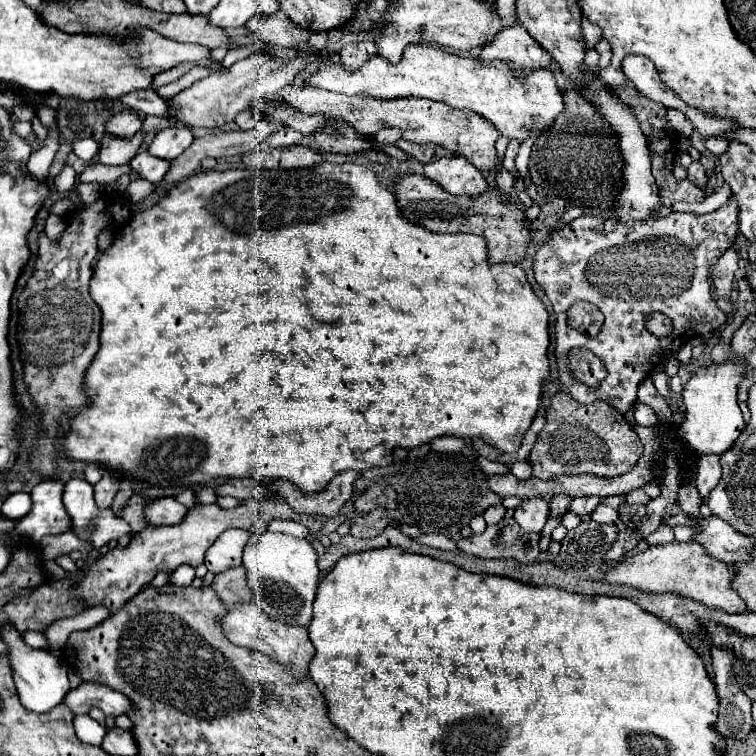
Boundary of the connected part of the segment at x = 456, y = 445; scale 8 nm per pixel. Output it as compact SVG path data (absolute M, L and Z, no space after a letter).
M443 436L443 438L437 438L431 442L431 452L461 452L465 446L465 442L461 438L455 438L455 436Z

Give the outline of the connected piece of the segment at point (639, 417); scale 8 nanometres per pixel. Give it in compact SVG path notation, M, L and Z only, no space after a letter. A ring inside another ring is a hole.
M637 404L635 420L639 422L639 426L655 426L657 424L657 416L655 416L653 408L645 406L645 404Z

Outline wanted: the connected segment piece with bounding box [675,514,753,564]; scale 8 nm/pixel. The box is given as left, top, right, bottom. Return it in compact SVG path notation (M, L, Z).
M679 516L675 526L689 526L697 528L695 540L705 548L705 552L711 558L717 558L721 562L739 562L739 558L747 558L747 550L751 550L753 542L751 538L743 538L743 534L735 534L727 522L719 518L701 518L695 520L691 516Z

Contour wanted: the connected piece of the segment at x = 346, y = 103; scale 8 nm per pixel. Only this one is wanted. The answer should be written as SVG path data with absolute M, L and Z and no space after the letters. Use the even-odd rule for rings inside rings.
M285 86L277 94L273 94L269 100L291 106L303 114L325 114L335 116L351 122L355 130L363 136L379 132L383 126L395 126L403 130L403 138L415 142L415 144L439 144L443 148L449 148L451 152L465 156L475 168L479 170L493 170L497 166L497 152L495 152L495 140L497 130L481 118L479 114L473 114L471 110L457 110L443 102L427 100L427 98L395 98L395 100L379 100L379 98L365 98L365 96L345 96L337 92L327 92L313 86Z

